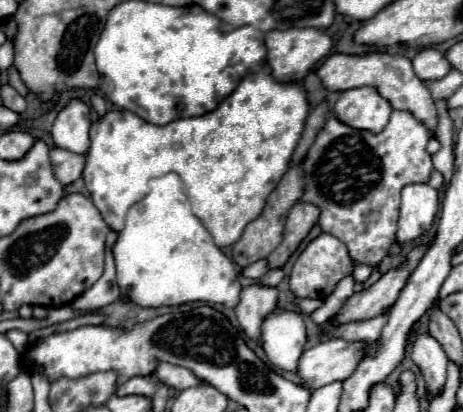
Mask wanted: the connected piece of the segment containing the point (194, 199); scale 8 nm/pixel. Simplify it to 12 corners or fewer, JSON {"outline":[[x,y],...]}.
{"outline":[[268,62],[212,112],[90,128],[112,230],[176,172],[224,248],[282,180],[310,102]]}

